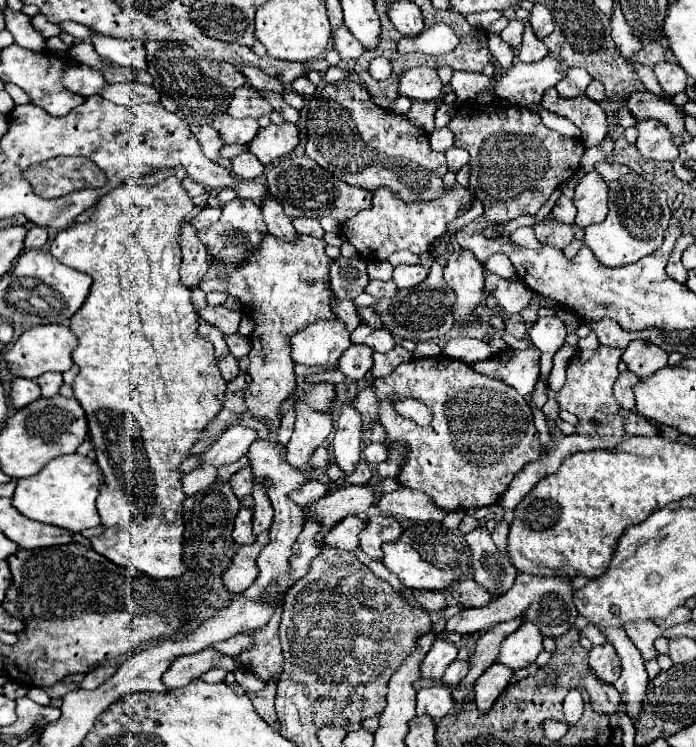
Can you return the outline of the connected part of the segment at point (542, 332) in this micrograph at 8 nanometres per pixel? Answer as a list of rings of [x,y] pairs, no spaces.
[[[543,316],[529,330],[531,342],[541,350],[541,378],[547,380],[551,374],[551,358],[557,348],[563,346],[567,328],[559,316]]]

